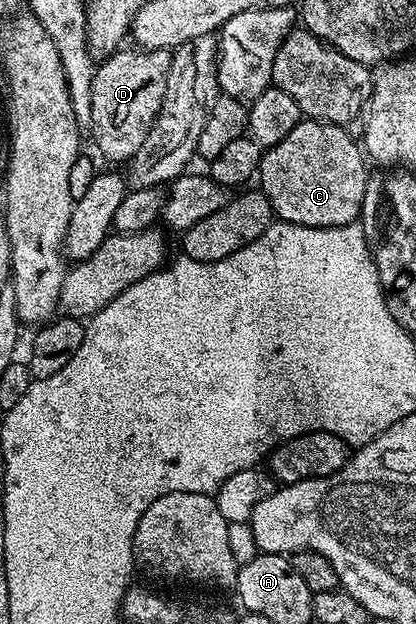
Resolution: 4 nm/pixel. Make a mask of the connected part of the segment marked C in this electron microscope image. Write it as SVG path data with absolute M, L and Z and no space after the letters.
M303 118L277 146L260 155L257 184L282 223L336 228L356 223L362 217L368 161L356 137L354 140L347 132L350 131L341 124Z

